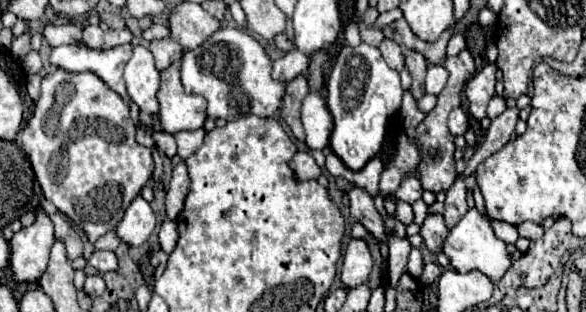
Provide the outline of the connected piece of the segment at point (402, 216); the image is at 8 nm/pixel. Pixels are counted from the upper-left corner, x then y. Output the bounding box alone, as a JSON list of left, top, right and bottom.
[384,194,414,226]

